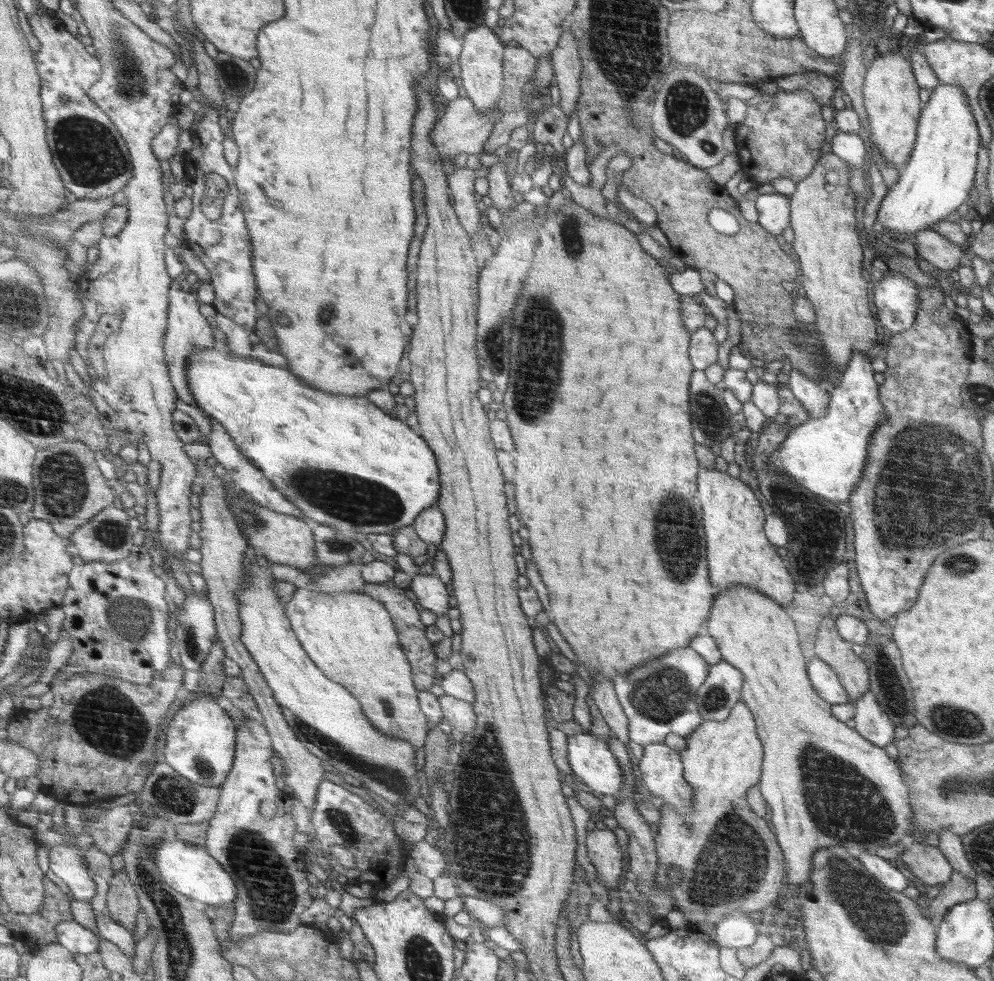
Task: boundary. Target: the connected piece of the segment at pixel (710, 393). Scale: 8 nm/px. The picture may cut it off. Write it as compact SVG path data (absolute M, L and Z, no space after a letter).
M701 370L694 371L694 440L698 440L698 444L708 446L710 449L712 446L721 446L724 432L730 435L733 431L728 424L730 414L722 402L722 395L722 390L716 390L714 384L706 380L704 372Z

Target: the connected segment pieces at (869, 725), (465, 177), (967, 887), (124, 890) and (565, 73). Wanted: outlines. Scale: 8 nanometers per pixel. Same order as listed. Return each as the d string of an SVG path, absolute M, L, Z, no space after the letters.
M866 691L864 695L859 696L854 705L854 729L862 737L884 748L895 742L894 724L884 714L871 691Z
M486 167L478 169L456 169L449 176L450 190L453 192L454 208L457 216L470 236L477 238L480 230L482 214L478 210L478 178L486 176L489 170Z
M953 871L948 882L937 888L937 893L930 901L927 918L934 924L940 923L943 916L955 904L976 899L975 882L964 873Z
M122 869L108 882L106 910L116 922L124 926L126 930L133 932L136 929L136 915L141 906L138 895L128 880L127 872Z
M566 31L561 36L560 42L551 53L554 69L554 84L558 86L561 94L559 108L564 116L570 118L577 106L581 89L583 87L581 72L581 58L578 52L578 43L571 31Z

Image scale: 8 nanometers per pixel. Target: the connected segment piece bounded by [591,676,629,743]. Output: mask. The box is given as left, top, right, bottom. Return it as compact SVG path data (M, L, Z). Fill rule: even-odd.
M605 676L592 677L592 698L597 704L604 722L622 743L629 742L629 720L617 699L612 681Z

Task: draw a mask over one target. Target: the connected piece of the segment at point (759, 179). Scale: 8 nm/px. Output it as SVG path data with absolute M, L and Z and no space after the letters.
M780 89L774 96L759 92L746 103L748 114L745 121L734 126L742 171L750 181L760 185L781 178L789 178L796 183L804 180L820 159L820 148L826 140L824 120L814 96L808 89Z

